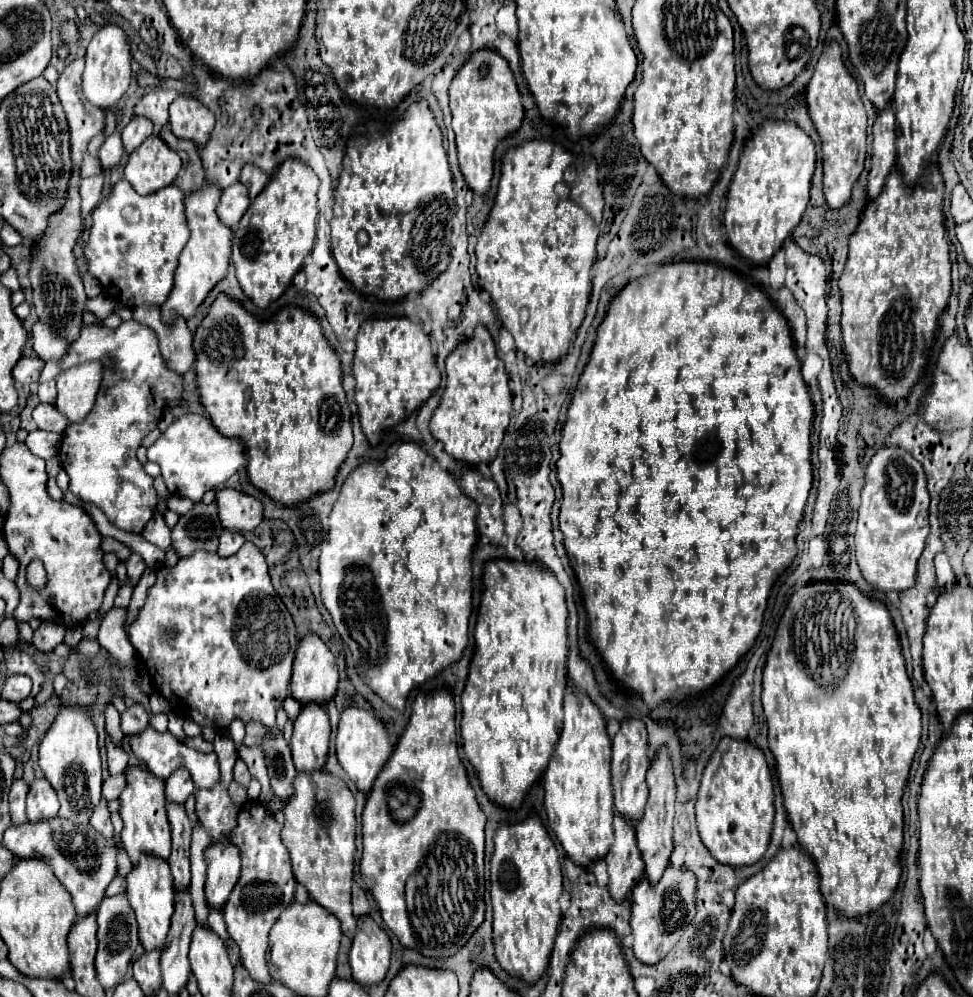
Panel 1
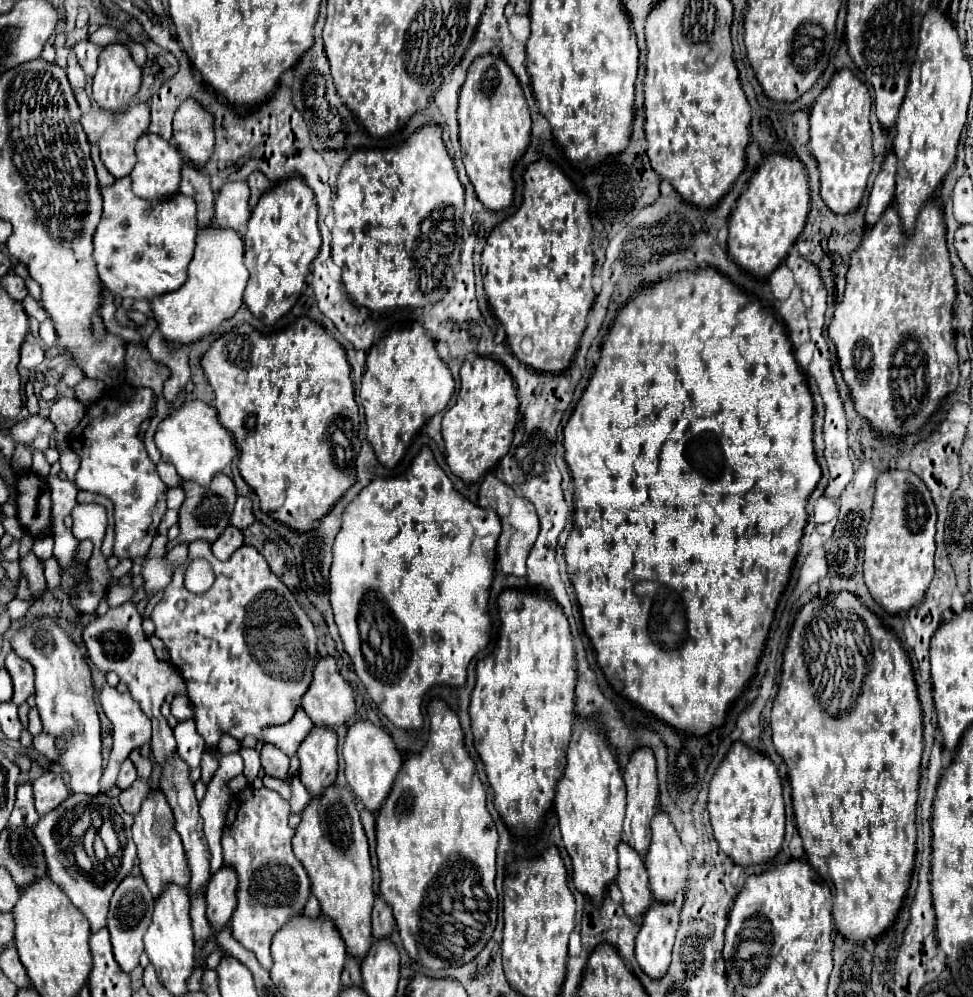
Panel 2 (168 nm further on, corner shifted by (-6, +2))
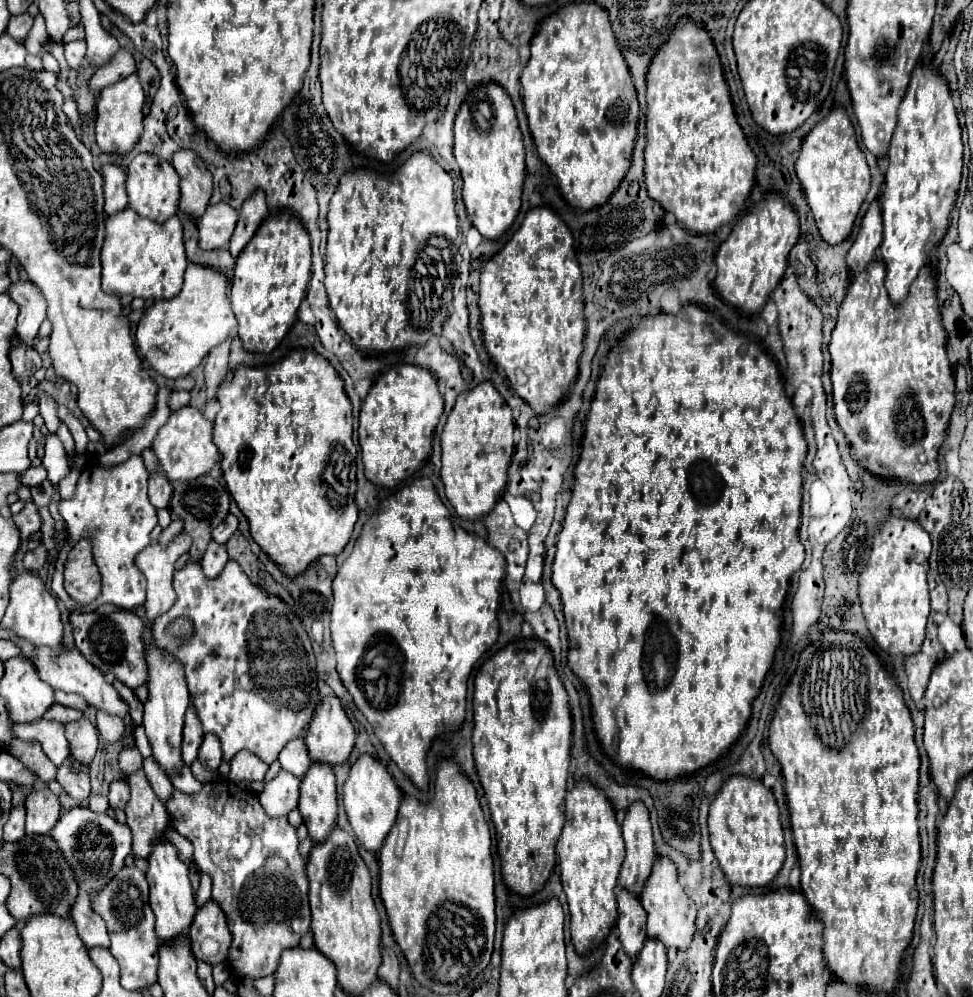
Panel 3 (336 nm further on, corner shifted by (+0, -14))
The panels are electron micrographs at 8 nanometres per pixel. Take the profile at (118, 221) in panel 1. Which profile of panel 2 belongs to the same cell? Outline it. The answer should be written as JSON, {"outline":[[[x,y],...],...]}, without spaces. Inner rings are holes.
{"outline":[[[119,178],[103,188],[103,216],[93,238],[99,278],[111,294],[131,300],[173,292],[187,280],[197,230],[191,198],[177,194],[161,202],[143,200],[133,194],[129,178]]]}

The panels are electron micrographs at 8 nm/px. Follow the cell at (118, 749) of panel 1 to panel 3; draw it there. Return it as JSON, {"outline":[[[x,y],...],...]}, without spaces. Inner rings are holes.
{"outline":[[[125,778],[113,780],[111,786],[109,786],[107,798],[109,798],[109,804],[113,808],[123,808],[127,804],[127,800],[129,800],[129,784],[127,784],[127,780]]]}

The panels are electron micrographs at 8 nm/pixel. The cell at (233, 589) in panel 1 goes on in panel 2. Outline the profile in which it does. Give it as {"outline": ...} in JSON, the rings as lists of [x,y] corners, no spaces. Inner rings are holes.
{"outline":[[[195,540],[189,544],[189,560],[193,560],[195,556],[203,556],[207,558],[211,564],[213,564],[213,570],[215,570],[215,582],[213,586],[205,592],[205,594],[191,594],[185,586],[183,586],[183,568],[177,568],[175,574],[173,574],[173,580],[171,584],[165,588],[165,600],[159,602],[159,606],[153,608],[153,614],[151,614],[151,620],[155,622],[155,636],[159,636],[163,640],[163,644],[167,646],[167,650],[171,652],[171,660],[175,664],[175,668],[181,672],[181,676],[185,676],[185,682],[187,682],[187,690],[189,690],[189,696],[197,708],[197,726],[207,726],[207,724],[201,724],[201,718],[209,720],[209,726],[211,726],[211,720],[213,720],[213,728],[199,728],[199,734],[205,738],[207,744],[219,744],[219,736],[225,732],[229,736],[233,736],[235,740],[243,740],[245,736],[255,736],[257,740],[263,738],[263,730],[267,726],[275,726],[275,724],[285,724],[293,718],[295,710],[301,706],[301,698],[303,694],[307,692],[309,684],[311,684],[311,676],[313,676],[313,668],[315,668],[315,662],[319,658],[317,654],[317,634],[315,634],[315,626],[311,622],[311,618],[305,614],[305,610],[297,604],[293,592],[269,570],[265,558],[253,548],[253,546],[241,546],[233,552],[233,556],[225,562],[217,560],[211,552],[211,544],[207,544],[207,540]]]}

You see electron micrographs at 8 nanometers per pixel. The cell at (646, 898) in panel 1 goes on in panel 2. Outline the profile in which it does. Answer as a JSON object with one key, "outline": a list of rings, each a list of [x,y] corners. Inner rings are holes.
{"outline":[[[657,904],[645,912],[643,926],[635,942],[635,958],[641,970],[659,980],[671,964],[671,948],[679,928],[679,910],[675,904]]]}

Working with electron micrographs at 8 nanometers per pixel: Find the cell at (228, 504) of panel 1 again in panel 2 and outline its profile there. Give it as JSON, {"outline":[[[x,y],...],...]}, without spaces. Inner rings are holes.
{"outline":[[[243,496],[237,498],[235,510],[233,510],[229,522],[231,522],[231,526],[235,526],[239,530],[245,530],[247,526],[251,526],[255,522],[255,516],[251,512],[251,500],[249,498],[243,498]]]}

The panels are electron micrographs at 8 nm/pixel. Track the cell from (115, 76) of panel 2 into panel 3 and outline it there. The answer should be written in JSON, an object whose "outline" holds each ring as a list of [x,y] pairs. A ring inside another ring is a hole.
{"outline":[[[131,74],[123,80],[119,80],[117,84],[113,84],[111,88],[105,88],[99,92],[97,96],[97,114],[95,114],[95,138],[99,148],[105,154],[127,154],[139,140],[141,132],[143,132],[143,90],[139,84],[137,74]]]}

